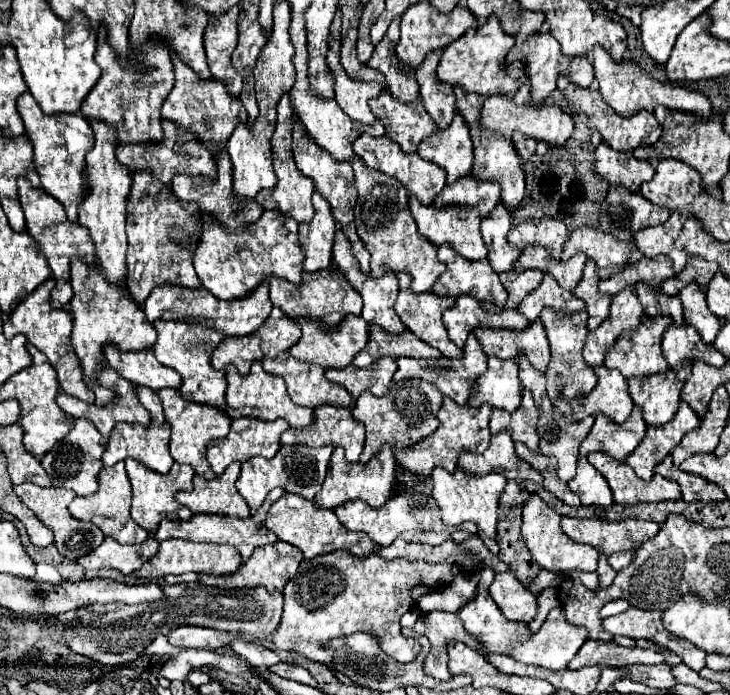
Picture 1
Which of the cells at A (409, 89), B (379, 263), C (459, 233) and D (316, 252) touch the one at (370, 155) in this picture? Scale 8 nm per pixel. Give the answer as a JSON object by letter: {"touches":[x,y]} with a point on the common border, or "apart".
{"A":"apart","B":{"touches":[383,172]},"C":{"touches":[418,199]},"D":"apart"}

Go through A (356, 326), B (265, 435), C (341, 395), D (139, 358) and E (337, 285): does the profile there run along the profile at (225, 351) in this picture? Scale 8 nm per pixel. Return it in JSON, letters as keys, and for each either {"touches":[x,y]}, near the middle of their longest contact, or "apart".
{"A":{"touches":[298,338]},"B":"apart","C":{"touches":[274,357]},"D":"apart","E":{"touches":[285,313]}}

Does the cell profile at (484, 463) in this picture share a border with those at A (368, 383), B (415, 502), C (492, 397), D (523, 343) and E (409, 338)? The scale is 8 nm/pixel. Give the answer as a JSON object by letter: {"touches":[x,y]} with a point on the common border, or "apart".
{"A":"apart","B":"apart","C":"apart","D":"apart","E":"apart"}

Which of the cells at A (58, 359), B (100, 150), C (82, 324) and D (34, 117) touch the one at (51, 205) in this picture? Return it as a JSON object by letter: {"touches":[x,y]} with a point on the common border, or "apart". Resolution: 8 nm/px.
{"A":{"touches":[56,306]},"B":{"touches":[90,237]},"C":{"touches":[69,266]},"D":{"touches":[59,202]}}

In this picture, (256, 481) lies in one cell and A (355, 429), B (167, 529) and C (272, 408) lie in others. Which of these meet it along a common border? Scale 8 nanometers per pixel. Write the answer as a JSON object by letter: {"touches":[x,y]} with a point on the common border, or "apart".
{"A":{"touches":[307,445]},"B":{"touches":[266,496]},"C":"apart"}

